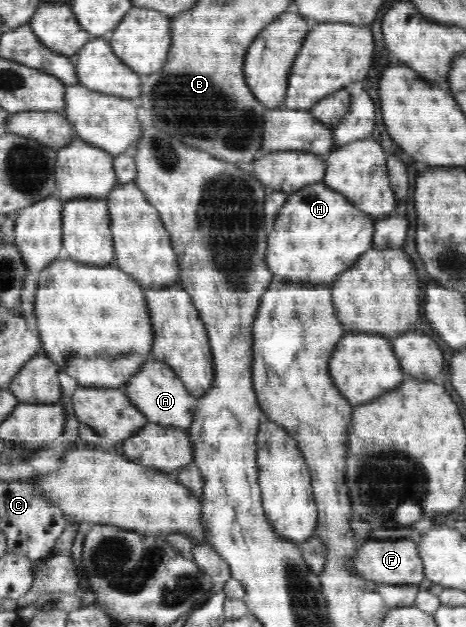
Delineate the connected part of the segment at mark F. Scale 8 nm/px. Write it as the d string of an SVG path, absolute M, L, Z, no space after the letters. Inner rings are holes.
M411 538L381 539L367 541L360 545L355 554L355 567L362 577L376 581L376 584L414 584L426 581L424 561L420 557L419 544L411 542Z

